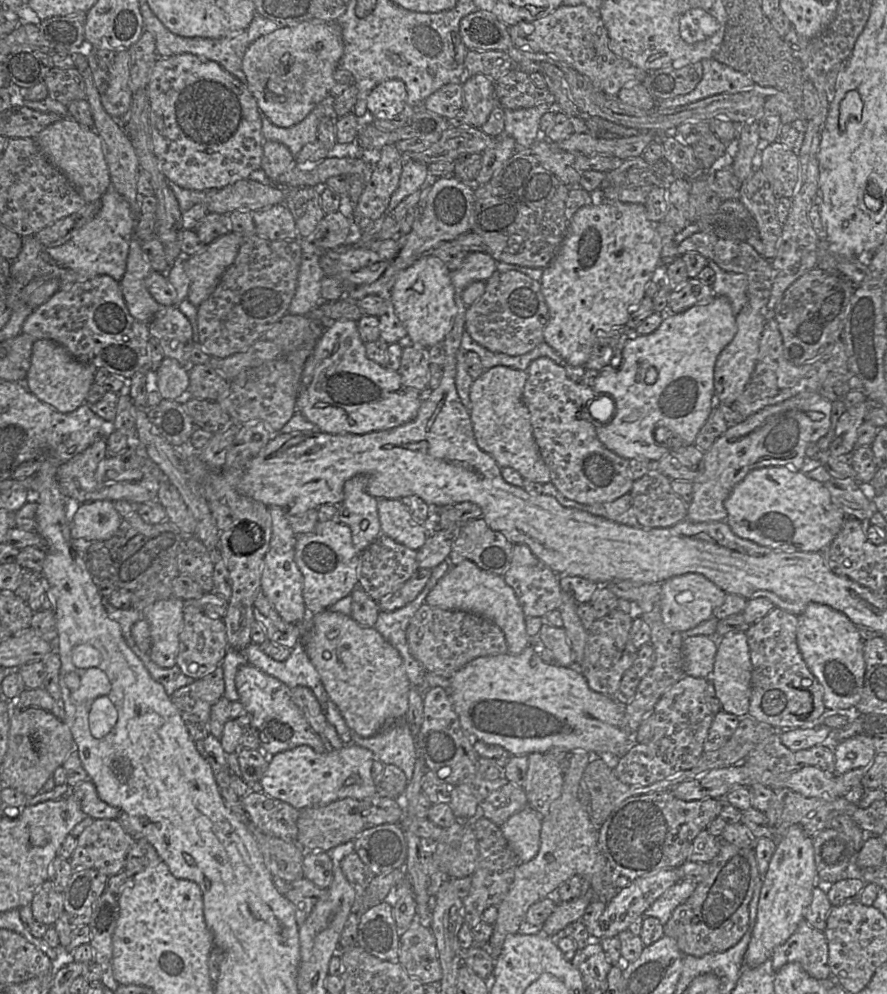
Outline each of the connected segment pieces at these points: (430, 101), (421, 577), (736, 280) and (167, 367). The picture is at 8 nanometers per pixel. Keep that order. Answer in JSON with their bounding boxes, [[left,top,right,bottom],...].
[[423,82,463,119],[377,568,432,612],[707,260,748,315],[154,357,189,403]]

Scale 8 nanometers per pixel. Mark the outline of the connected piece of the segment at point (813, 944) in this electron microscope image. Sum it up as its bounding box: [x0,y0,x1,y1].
[770,919,831,978]

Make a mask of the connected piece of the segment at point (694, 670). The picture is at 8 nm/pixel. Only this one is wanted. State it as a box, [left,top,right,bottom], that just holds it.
[682,635,717,681]

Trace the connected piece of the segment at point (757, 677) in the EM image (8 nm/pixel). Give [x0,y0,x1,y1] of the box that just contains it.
[746,607,827,731]

